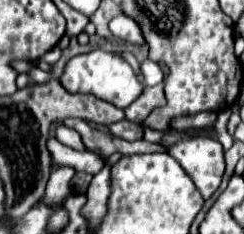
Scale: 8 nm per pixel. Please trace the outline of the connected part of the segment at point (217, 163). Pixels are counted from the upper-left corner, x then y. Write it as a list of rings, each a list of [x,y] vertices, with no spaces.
[[[184,139],[172,145],[168,153],[186,169],[204,199],[218,189],[224,175],[224,149],[216,139]]]

